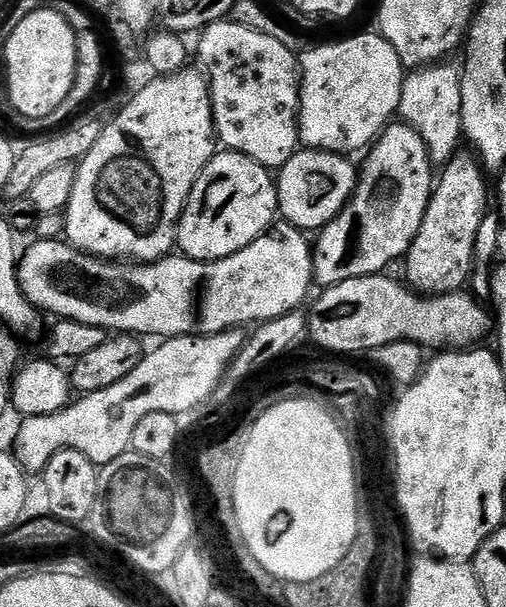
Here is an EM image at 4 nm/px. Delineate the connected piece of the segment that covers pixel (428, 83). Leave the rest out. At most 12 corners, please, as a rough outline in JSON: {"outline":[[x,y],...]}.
{"outline":[[451,63],[408,72],[398,116],[442,167],[460,152],[463,79]]}

